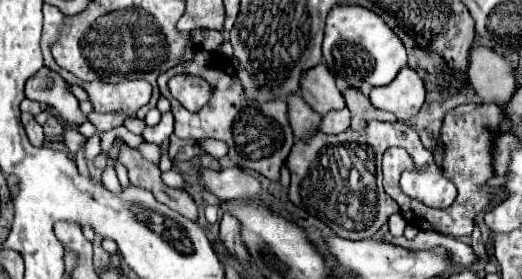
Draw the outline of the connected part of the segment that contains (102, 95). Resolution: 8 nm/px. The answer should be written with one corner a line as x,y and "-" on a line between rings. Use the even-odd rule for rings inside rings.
61,69
61,75
67,83
79,85
89,93
89,99
93,103
93,111
97,113
111,113
111,111
123,111
127,117
135,117
137,109
149,103
151,97
151,85
145,79
133,79
133,81
121,81
112,83
108,81
79,81
73,73

